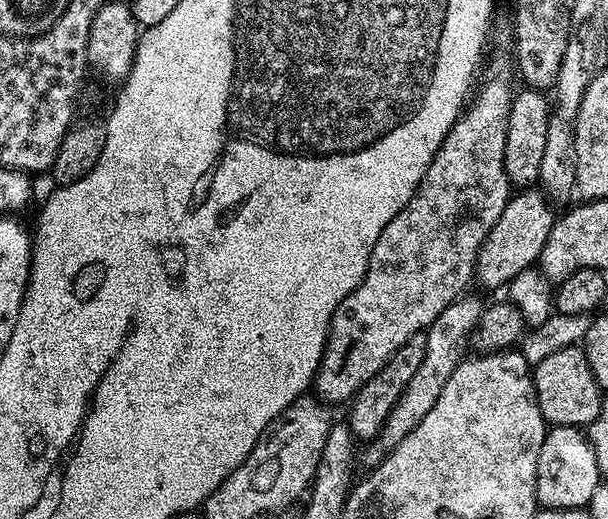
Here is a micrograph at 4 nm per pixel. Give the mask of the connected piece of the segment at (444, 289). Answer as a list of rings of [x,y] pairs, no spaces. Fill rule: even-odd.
[[[501,53],[495,54],[487,65],[488,61],[484,66],[485,82],[476,86],[461,116],[449,128],[449,134],[427,167],[425,177],[413,192],[413,198],[405,204],[403,211],[399,211],[399,215],[395,215],[395,219],[391,219],[391,223],[387,223],[387,227],[383,227],[359,287],[355,287],[355,291],[337,305],[329,320],[325,350],[313,377],[312,388],[317,389],[316,396],[330,406],[340,401],[352,402],[353,396],[404,347],[407,339],[428,330],[439,311],[462,296],[468,290],[465,288],[469,281],[471,285],[474,280],[477,252],[481,250],[491,227],[495,227],[495,219],[503,215],[503,207],[511,196],[511,186],[503,167],[503,147],[507,143],[507,119],[515,92],[514,86],[509,86],[509,80],[515,77],[515,65]]]

